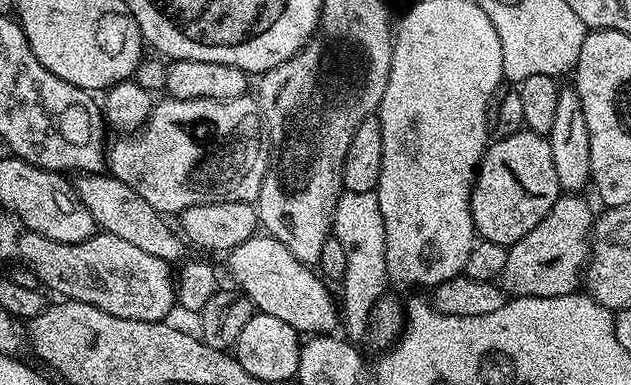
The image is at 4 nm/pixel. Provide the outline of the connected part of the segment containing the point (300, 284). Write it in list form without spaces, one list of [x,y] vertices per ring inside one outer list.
[[[256,234],[229,250],[227,259],[230,278],[247,298],[251,298],[257,312],[280,318],[299,334],[333,334],[338,331],[339,304],[329,293],[330,285],[310,265],[299,262],[283,242],[268,234]]]

